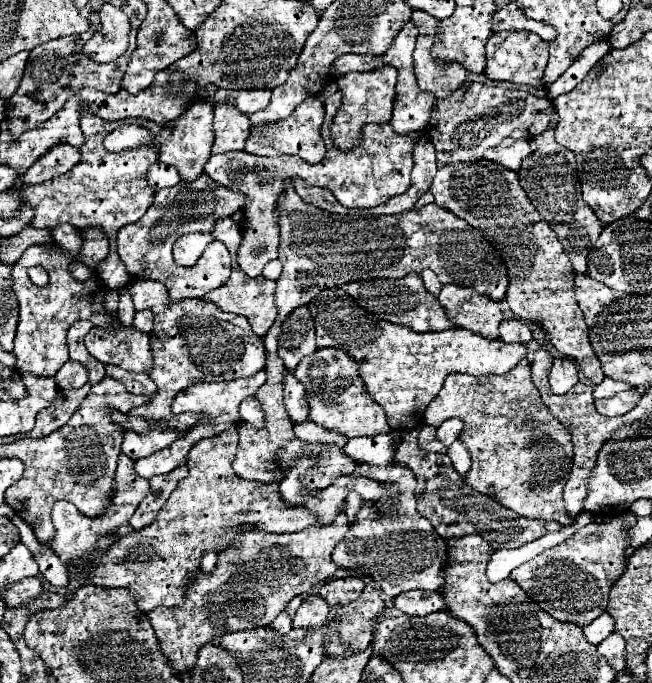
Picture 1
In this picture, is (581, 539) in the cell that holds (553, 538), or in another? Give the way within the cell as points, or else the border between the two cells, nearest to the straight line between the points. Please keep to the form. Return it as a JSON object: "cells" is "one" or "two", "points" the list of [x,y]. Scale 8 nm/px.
{"cells":"two","points":[[511,573],[518,566],[533,560],[544,550],[557,546],[559,543],[567,540],[576,530],[584,528],[584,526],[594,521]]}

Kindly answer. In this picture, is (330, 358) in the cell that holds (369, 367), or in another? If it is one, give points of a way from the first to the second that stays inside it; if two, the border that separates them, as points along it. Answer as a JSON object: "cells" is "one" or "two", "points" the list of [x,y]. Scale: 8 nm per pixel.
{"cells":"two","points":[[319,349],[337,348],[354,357],[359,366],[359,375],[362,377],[367,391],[384,408],[391,429]]}

